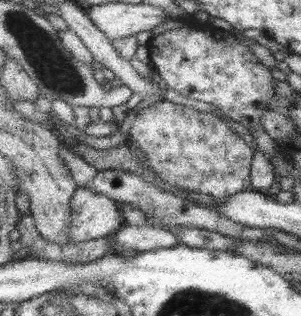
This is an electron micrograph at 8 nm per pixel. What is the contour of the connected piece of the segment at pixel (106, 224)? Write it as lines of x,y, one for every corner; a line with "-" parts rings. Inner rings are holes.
79,187
72,200
70,242
86,242
112,237
124,226
118,201
90,188

